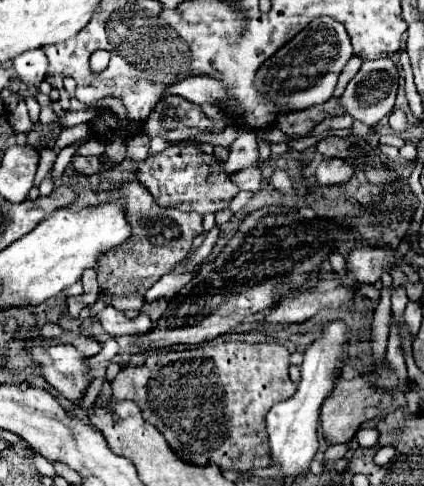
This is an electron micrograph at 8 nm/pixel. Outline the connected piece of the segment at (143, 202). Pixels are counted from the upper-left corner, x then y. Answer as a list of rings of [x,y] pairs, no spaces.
[[[100,180],[98,202],[106,200],[110,192],[122,192],[122,196],[126,196],[126,218],[130,218],[134,236],[126,244],[120,244],[118,248],[112,248],[110,252],[106,252],[106,256],[102,256],[96,268],[98,284],[102,294],[108,298],[144,294],[154,282],[186,258],[194,238],[202,234],[202,216],[196,212],[158,206],[140,182],[122,182],[120,186],[112,186],[108,180]]]

